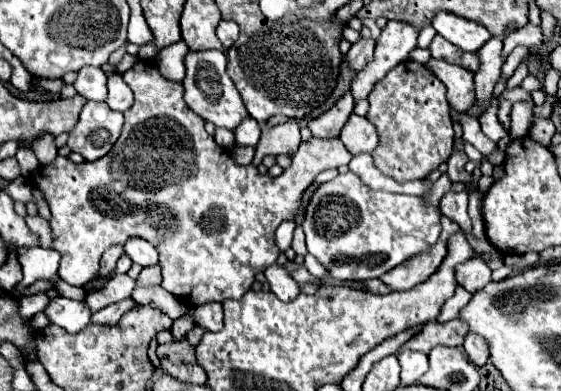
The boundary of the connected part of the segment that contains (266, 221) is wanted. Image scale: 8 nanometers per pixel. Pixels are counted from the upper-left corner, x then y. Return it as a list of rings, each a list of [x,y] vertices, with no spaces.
[[[138,60],[138,62],[136,62],[128,72],[124,72],[122,76],[124,76],[124,82],[130,86],[130,90],[134,92],[134,104],[132,104],[130,110],[124,112],[126,122],[124,122],[124,128],[122,128],[122,136],[118,138],[118,142],[114,144],[114,148],[112,148],[104,158],[94,160],[94,162],[82,162],[82,164],[74,164],[70,158],[58,156],[52,164],[40,166],[38,170],[34,170],[34,172],[32,172],[32,178],[30,178],[32,184],[44,192],[44,198],[48,200],[48,204],[50,204],[50,208],[52,208],[52,220],[50,220],[50,228],[52,228],[52,248],[54,248],[56,252],[60,252],[60,256],[62,256],[62,258],[60,258],[60,268],[58,268],[60,278],[62,278],[64,282],[68,282],[68,284],[84,286],[86,282],[90,282],[90,280],[94,280],[94,278],[98,276],[100,256],[102,256],[102,252],[104,252],[108,246],[112,246],[112,244],[124,244],[128,238],[140,236],[140,238],[148,238],[148,240],[154,244],[154,248],[158,250],[158,254],[160,254],[162,276],[164,276],[162,286],[164,286],[170,294],[182,298],[182,302],[186,302],[186,304],[190,304],[190,306],[200,306],[200,304],[206,304],[206,302],[212,302],[212,300],[214,300],[214,302],[224,302],[226,298],[234,298],[234,300],[242,298],[242,296],[250,290],[250,286],[252,286],[252,282],[254,282],[254,274],[266,270],[270,264],[276,262],[280,250],[278,250],[276,244],[274,244],[274,232],[276,232],[276,228],[278,228],[278,224],[280,224],[282,220],[288,220],[288,218],[294,218],[294,216],[296,216],[298,206],[300,206],[300,198],[302,198],[304,190],[312,184],[314,176],[316,176],[318,172],[326,170],[326,168],[336,168],[336,166],[348,164],[350,158],[352,158],[352,154],[346,150],[346,146],[344,146],[342,140],[338,140],[338,138],[330,138],[330,140],[312,138],[312,140],[300,144],[298,152],[296,152],[294,158],[292,158],[292,164],[290,164],[278,178],[270,178],[268,174],[262,176],[262,174],[258,174],[256,166],[252,166],[252,164],[250,164],[250,166],[238,166],[238,164],[234,164],[234,160],[226,154],[226,150],[220,148],[220,146],[214,142],[214,138],[204,130],[204,120],[202,120],[198,114],[194,114],[194,112],[186,106],[182,84],[174,84],[174,82],[164,80],[164,78],[160,76],[158,68],[156,68],[152,62],[142,62],[142,60]]]

